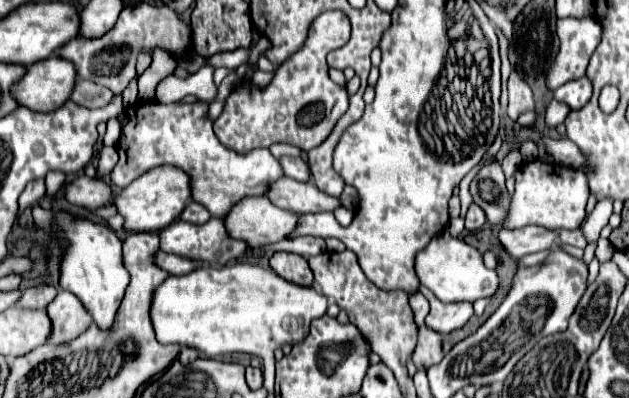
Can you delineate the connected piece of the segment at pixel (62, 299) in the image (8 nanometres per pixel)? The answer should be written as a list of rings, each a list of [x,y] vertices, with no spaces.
[[[59,290],[55,300],[47,306],[47,316],[51,320],[49,344],[71,342],[91,324],[91,314],[83,310],[79,298],[65,290]]]

